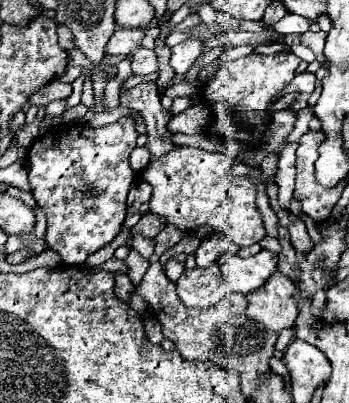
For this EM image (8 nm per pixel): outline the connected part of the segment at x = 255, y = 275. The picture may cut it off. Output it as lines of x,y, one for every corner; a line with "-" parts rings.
260,250
256,256
240,258
238,254
226,252
224,256
216,258
216,264
222,270
222,276
228,280
234,292
252,292
268,280
268,276
278,266
278,256
270,250

